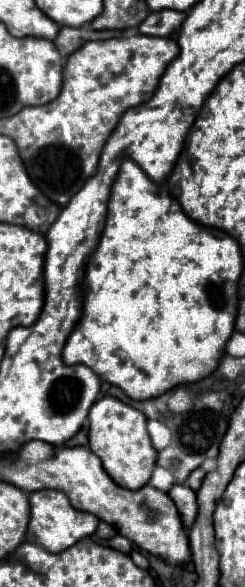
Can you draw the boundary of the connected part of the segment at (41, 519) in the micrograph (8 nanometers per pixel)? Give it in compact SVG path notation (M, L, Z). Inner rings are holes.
M51 489L33 491L29 493L29 503L31 503L31 521L27 529L27 541L45 547L51 553L61 553L69 549L79 539L93 535L99 525L99 519L95 515L73 509L63 491L51 491Z

